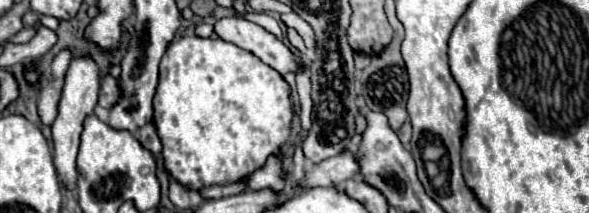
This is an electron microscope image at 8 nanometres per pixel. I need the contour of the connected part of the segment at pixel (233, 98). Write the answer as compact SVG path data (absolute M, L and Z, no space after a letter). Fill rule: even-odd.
M180 37L178 41L172 41L160 61L160 83L158 83L158 91L154 97L154 125L156 131L160 135L162 141L162 155L164 155L164 165L166 169L172 173L172 177L176 181L180 181L184 187L190 189L200 189L202 185L214 185L214 183L234 183L240 181L244 177L248 177L252 171L256 171L258 167L262 167L266 163L266 157L276 153L282 143L286 143L290 139L290 119L292 119L292 101L290 101L290 87L288 83L280 77L280 73L276 73L272 67L264 65L258 57L254 57L252 53L226 43L222 39L202 39L202 37Z

